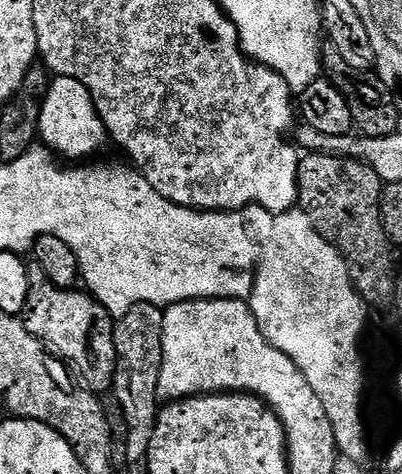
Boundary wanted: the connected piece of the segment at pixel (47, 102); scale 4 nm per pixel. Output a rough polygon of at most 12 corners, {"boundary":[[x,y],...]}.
{"boundary":[[62,75],[41,99],[40,142],[92,160],[107,132],[91,93]]}

